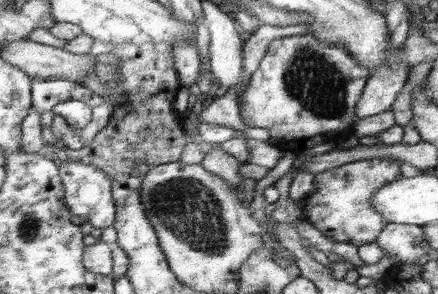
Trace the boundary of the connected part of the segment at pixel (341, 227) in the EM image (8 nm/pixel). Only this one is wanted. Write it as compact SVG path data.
M387 158L363 159L316 173L313 178L315 192L299 204L300 208L305 210L310 225L336 242L353 244L357 249L363 244L377 243L388 223L381 212L371 207L371 200L384 185L401 178L401 164Z

